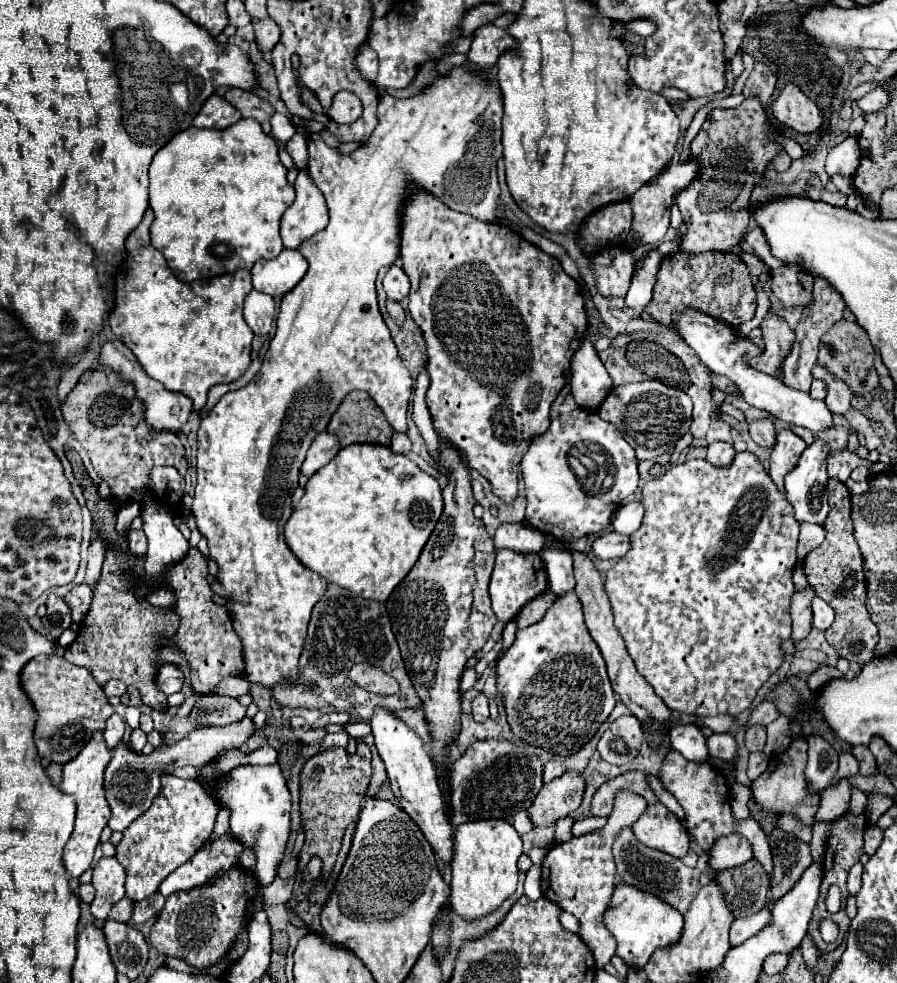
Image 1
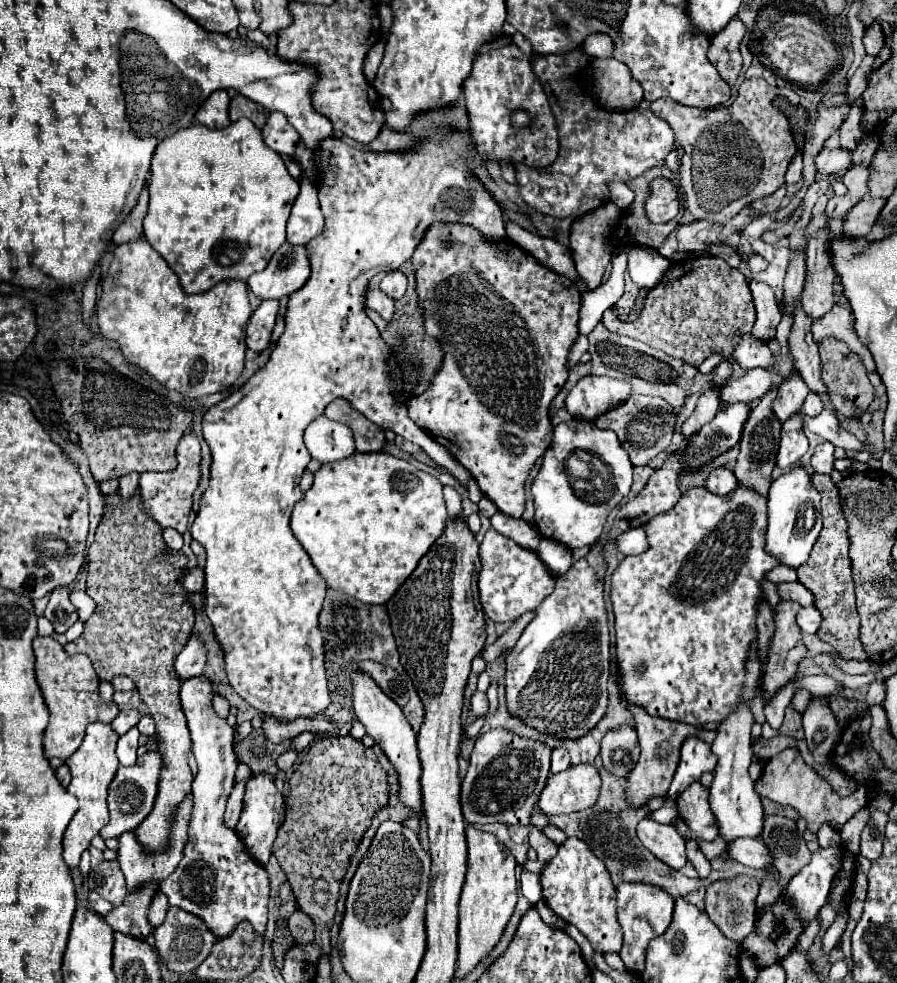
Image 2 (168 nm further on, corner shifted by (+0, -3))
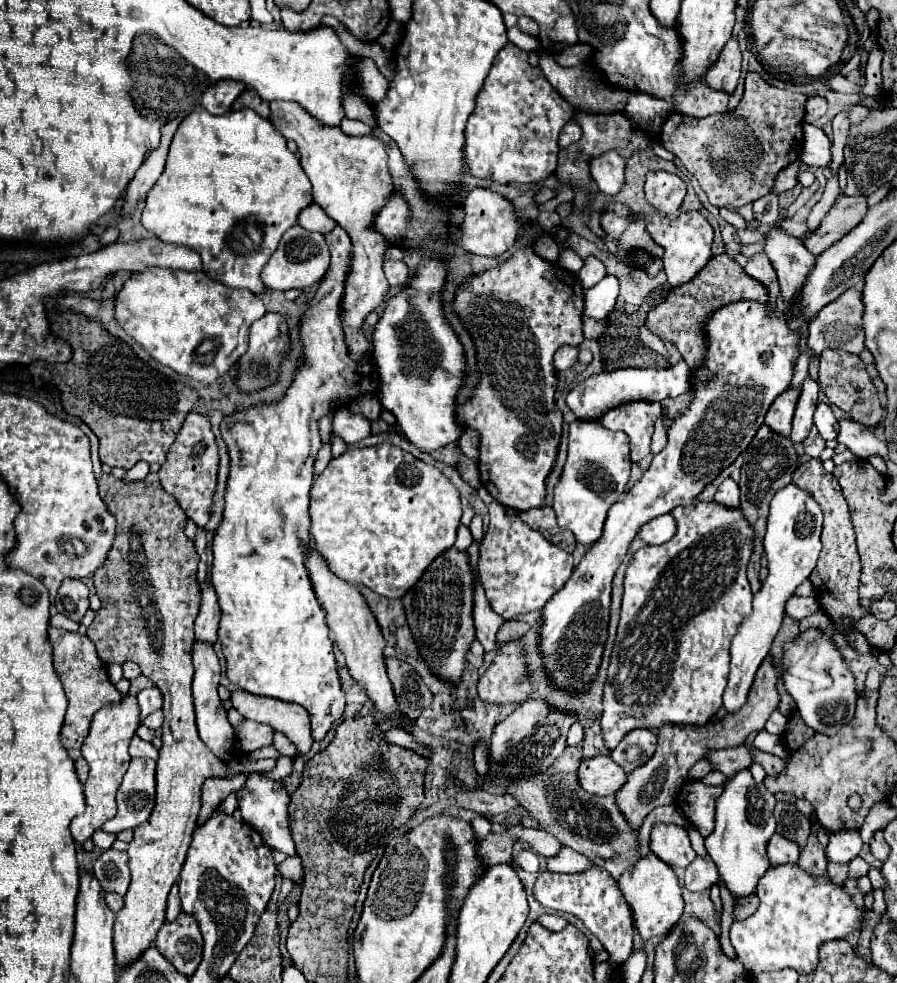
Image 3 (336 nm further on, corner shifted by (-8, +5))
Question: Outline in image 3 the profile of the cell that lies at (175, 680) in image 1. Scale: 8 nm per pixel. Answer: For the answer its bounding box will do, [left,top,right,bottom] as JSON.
[196,580,220,644]

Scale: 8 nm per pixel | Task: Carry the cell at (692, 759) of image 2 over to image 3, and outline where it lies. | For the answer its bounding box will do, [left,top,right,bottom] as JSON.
[706,746,752,778]

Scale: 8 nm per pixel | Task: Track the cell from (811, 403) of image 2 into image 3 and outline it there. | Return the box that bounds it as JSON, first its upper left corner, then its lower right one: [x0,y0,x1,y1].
[814,404,840,440]

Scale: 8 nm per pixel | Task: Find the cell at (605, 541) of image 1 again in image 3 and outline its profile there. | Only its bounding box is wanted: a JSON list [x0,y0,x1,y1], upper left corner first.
[638,514,676,544]

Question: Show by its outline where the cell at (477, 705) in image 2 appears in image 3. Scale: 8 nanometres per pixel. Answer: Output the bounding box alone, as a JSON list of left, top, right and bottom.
[478,640,534,704]

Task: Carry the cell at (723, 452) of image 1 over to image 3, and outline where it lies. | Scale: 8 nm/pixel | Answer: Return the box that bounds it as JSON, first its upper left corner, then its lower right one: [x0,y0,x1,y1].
[714,478,740,508]

